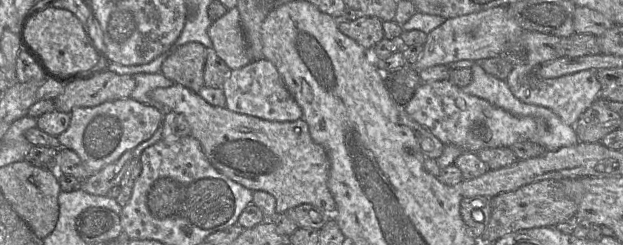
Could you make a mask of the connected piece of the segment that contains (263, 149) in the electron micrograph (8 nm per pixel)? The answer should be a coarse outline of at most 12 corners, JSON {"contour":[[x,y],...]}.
{"contour":[[179,84],[150,98],[185,117],[216,170],[277,214],[328,213],[328,156],[302,118],[210,105]]}

